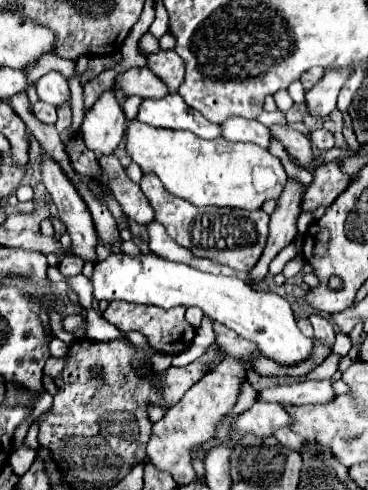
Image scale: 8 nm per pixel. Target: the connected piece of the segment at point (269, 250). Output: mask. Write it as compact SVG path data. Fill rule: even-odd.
M288 177L288 185L284 187L284 193L278 199L276 211L270 217L270 235L264 247L264 253L260 257L260 261L256 263L256 267L250 271L250 279L248 283L258 283L266 277L268 273L268 265L270 261L286 247L294 241L296 237L296 221L298 215L302 213L300 209L300 201L304 197L304 185L294 179Z

